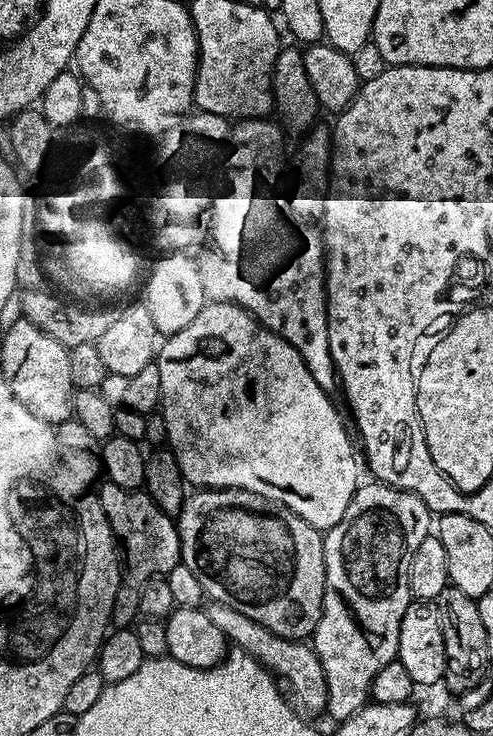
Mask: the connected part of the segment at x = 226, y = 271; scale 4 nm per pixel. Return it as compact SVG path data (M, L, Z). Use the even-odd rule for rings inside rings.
M308 230L304 236L304 248L291 248L288 244L276 244L265 252L260 252L244 269L240 269L241 261L229 258L222 253L209 250L199 257L200 273L202 274L202 290L205 297L213 304L236 304L251 312L252 317L264 328L278 334L290 346L294 346L302 354L310 374L322 390L329 394L338 388L338 377L334 358L330 354L330 330L328 329L328 299L324 289L324 241L319 231Z

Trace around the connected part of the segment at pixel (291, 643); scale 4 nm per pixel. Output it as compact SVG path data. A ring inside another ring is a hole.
M211 601L206 607L207 617L214 622L214 626L221 630L225 637L241 651L248 652L261 665L263 665L274 676L278 677L286 686L288 684L291 697L302 702L305 708L310 712L323 713L327 709L328 704L328 686L325 680L325 671L322 670L321 660L318 658L315 649L311 645L303 641L288 640L283 636L275 636L272 631L266 630L260 623L254 621L246 615L239 613L232 607L227 607L222 603Z

